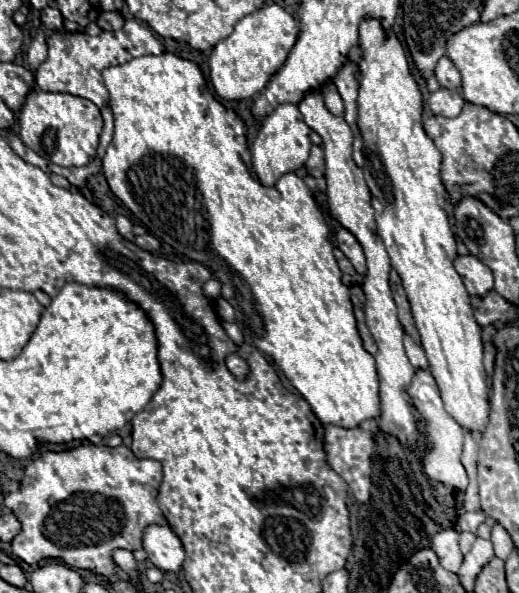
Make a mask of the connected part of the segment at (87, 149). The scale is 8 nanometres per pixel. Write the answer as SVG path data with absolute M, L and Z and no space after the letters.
M32 89L18 113L18 125L24 145L40 157L62 167L82 167L96 155L102 117L100 109L88 99L70 93L46 93Z

